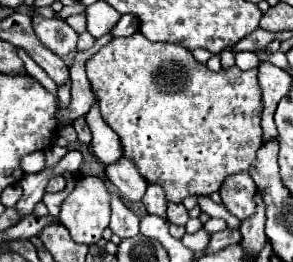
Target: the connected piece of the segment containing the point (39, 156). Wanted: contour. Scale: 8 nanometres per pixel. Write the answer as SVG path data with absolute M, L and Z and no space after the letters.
M30 152L30 154L22 156L20 164L22 164L22 170L24 170L26 174L40 172L40 170L44 168L44 152Z

